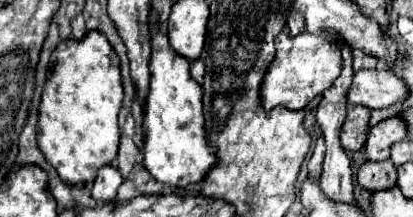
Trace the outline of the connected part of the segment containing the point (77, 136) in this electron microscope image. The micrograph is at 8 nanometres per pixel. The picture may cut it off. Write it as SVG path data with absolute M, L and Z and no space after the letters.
M86 33L82 39L62 41L56 47L56 53L52 53L50 75L44 83L42 101L38 107L36 139L40 151L60 173L62 181L72 185L94 181L92 197L102 201L112 201L118 185L124 181L120 171L108 165L120 143L120 107L120 61L108 39L102 33Z

